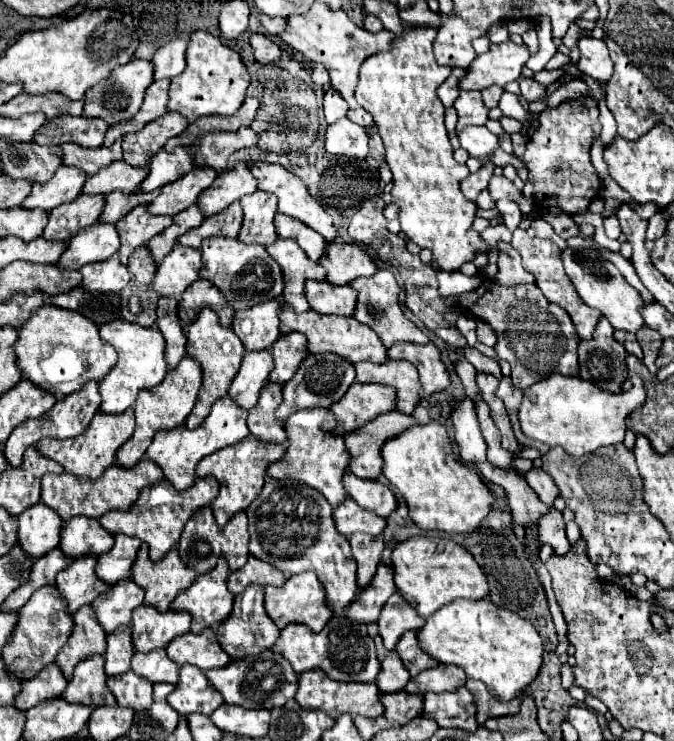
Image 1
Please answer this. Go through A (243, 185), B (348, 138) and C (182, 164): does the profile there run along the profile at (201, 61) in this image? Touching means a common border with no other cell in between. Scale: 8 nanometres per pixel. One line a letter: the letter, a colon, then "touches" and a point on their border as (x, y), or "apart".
A: apart
B: apart
C: apart

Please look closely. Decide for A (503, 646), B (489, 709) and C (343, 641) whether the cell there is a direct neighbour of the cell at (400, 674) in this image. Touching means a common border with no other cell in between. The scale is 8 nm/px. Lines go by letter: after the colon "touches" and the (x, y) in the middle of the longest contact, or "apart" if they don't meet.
A: apart
B: apart
C: touches (376, 651)

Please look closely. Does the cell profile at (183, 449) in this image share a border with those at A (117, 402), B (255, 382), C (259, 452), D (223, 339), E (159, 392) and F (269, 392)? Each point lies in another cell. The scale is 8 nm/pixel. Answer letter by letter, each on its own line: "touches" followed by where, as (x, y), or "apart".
A: apart
B: touches (237, 402)
C: touches (217, 450)
D: touches (207, 414)
E: touches (158, 431)
F: touches (246, 422)

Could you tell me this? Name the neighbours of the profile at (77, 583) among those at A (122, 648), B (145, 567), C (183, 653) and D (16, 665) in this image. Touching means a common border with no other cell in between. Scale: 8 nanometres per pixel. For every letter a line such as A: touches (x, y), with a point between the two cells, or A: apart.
A: apart
B: apart
C: apart
D: touches (63, 599)

